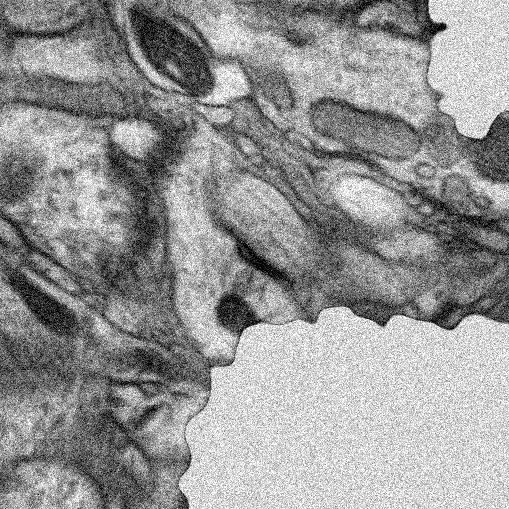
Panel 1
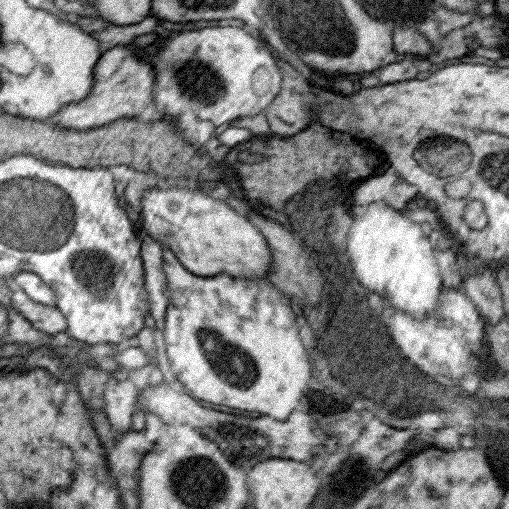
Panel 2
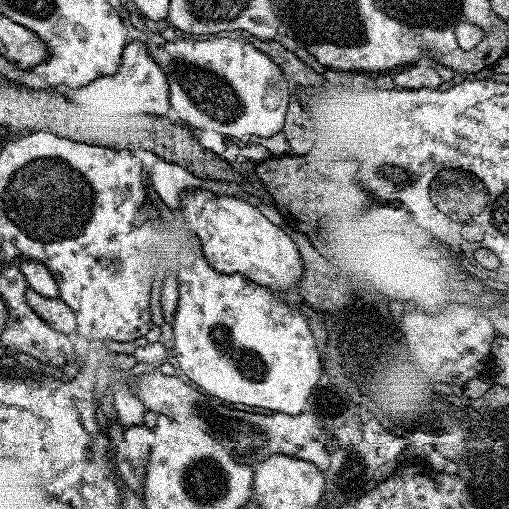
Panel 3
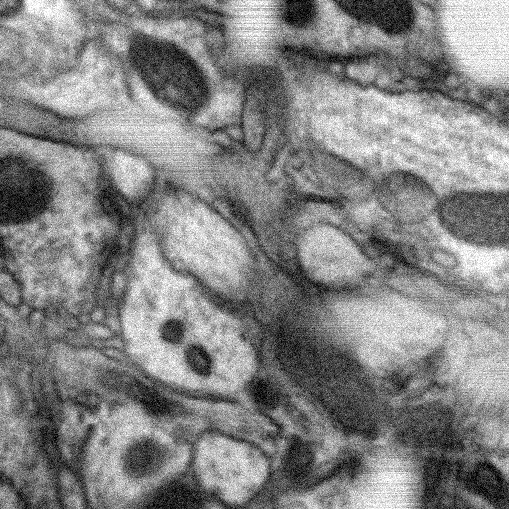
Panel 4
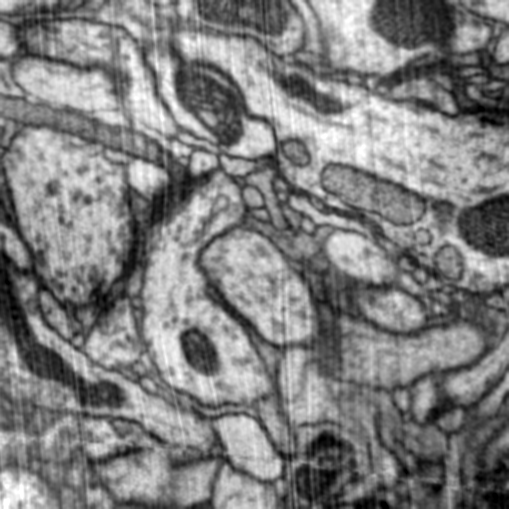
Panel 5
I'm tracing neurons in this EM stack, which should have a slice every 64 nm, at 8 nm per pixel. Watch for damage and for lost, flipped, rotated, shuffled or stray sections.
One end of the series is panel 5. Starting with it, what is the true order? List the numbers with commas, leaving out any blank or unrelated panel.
5, 1, 4, 3, 2

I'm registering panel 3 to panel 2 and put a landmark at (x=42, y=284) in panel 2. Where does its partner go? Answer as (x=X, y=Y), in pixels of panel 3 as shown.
(x=52, y=279)

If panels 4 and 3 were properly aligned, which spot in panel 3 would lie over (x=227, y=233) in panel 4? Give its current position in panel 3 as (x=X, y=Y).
(x=277, y=235)

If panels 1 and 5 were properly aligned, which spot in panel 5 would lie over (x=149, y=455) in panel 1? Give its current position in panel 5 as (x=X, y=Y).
(x=118, y=501)

